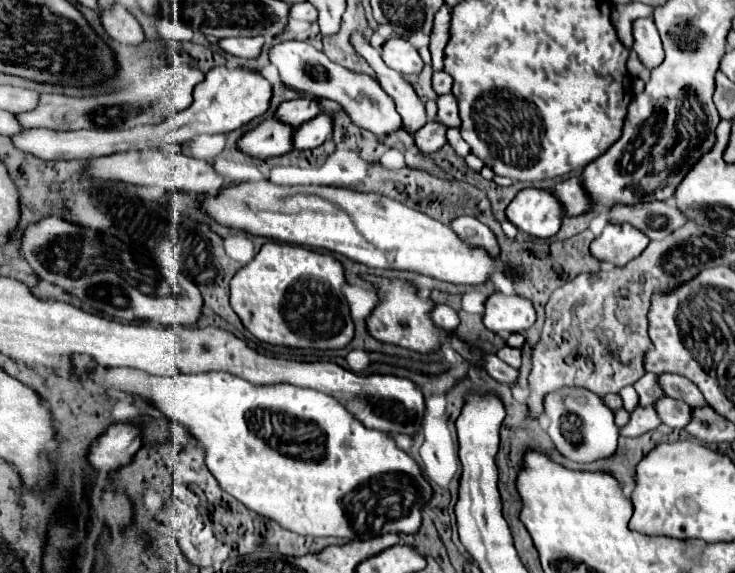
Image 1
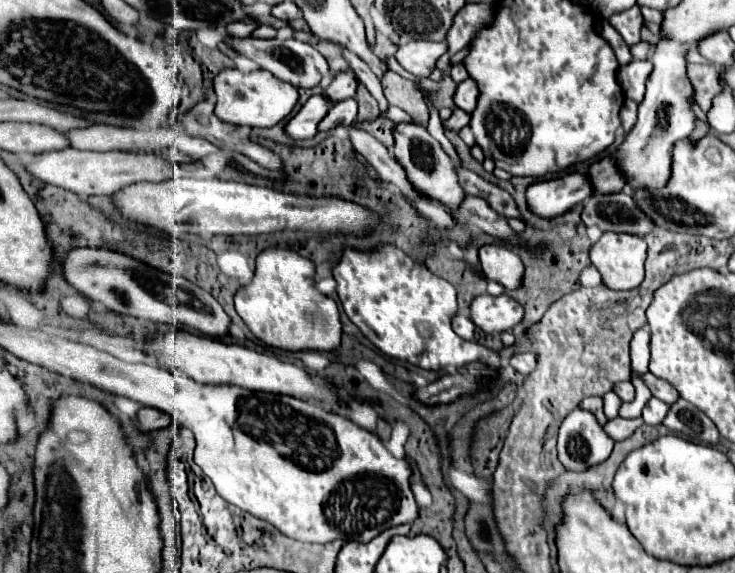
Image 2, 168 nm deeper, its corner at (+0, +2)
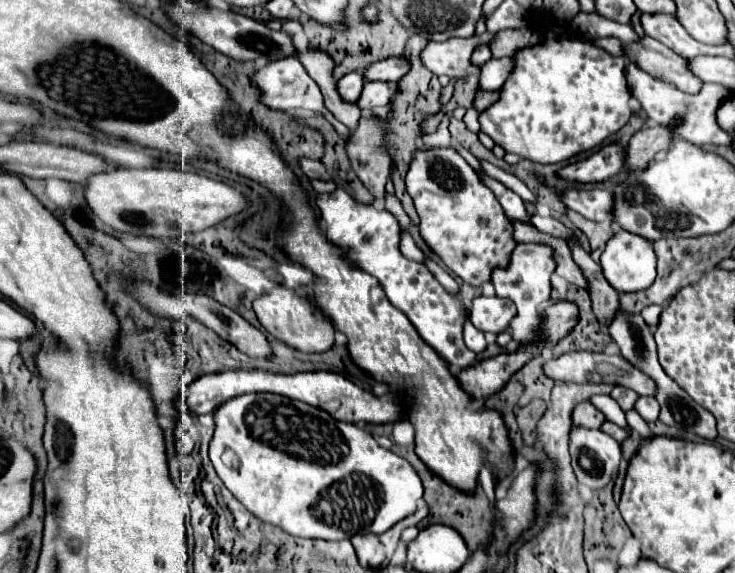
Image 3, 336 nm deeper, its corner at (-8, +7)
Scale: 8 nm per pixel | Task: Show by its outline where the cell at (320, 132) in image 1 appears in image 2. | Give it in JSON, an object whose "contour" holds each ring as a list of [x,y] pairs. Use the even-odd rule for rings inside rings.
{"contour":[[[348,98],[344,102],[336,102],[332,110],[326,114],[326,118],[318,124],[318,130],[330,130],[336,126],[348,126],[356,120],[358,114],[358,102],[354,98]]]}

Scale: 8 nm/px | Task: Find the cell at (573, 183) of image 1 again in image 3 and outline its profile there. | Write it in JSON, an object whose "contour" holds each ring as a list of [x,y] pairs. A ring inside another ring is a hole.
{"contour":[[[644,127],[636,135],[630,137],[624,153],[624,169],[626,171],[642,171],[646,169],[654,157],[672,143],[672,133],[664,127]]]}

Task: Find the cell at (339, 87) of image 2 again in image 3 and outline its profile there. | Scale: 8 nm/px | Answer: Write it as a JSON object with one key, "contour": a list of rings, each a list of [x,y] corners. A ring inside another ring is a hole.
{"contour":[[[398,55],[368,65],[362,75],[366,81],[398,81],[408,71],[408,63]]]}

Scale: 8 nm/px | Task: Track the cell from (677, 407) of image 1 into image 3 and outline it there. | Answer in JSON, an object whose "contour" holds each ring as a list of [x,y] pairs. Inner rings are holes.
{"contour":[[[640,397],[634,405],[634,409],[644,417],[644,421],[652,423],[658,419],[660,415],[660,403],[654,397]]]}

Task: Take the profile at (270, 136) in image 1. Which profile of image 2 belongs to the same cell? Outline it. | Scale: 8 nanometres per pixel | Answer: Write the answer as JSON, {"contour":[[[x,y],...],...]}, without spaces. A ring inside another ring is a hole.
{"contour":[[[316,94],[312,96],[302,108],[300,112],[286,124],[286,132],[290,138],[294,140],[308,140],[314,138],[314,134],[318,132],[318,124],[324,118],[324,114],[330,110],[334,102],[328,100],[324,94]]]}

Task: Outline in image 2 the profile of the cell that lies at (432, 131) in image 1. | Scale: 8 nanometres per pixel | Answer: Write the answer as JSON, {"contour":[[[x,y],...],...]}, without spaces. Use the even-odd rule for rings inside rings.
{"contour":[[[456,108],[456,110],[452,112],[452,116],[450,116],[450,120],[444,122],[444,126],[446,126],[446,128],[452,128],[452,130],[460,130],[460,128],[464,128],[468,122],[470,122],[470,114],[464,112],[464,110],[460,110],[460,108]]]}

